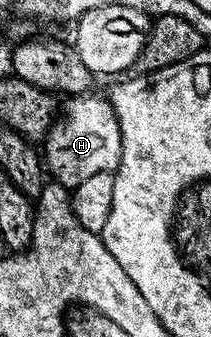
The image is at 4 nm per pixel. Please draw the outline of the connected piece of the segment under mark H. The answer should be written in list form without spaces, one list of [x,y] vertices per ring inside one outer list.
[[[73,95],[65,108],[63,105],[62,115],[53,119],[42,141],[42,156],[51,179],[69,190],[94,174],[115,173],[122,158],[122,130],[112,104],[103,95],[92,95]]]

